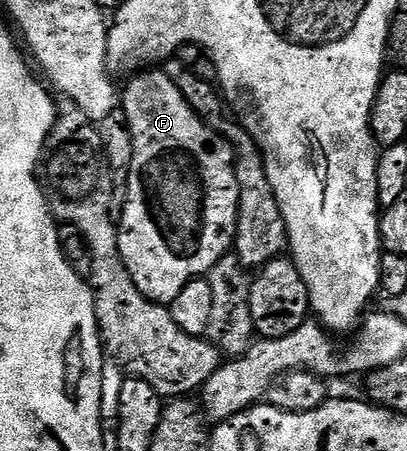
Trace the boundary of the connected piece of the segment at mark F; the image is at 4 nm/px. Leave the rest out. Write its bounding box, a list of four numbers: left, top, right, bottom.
[118,71,240,306]

